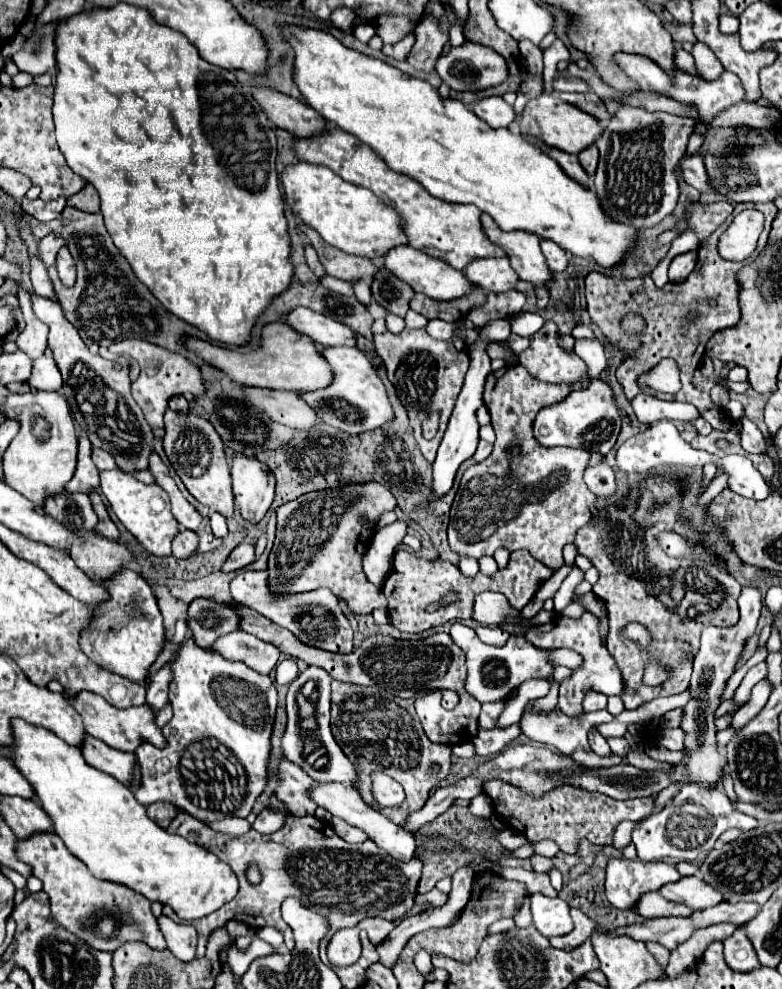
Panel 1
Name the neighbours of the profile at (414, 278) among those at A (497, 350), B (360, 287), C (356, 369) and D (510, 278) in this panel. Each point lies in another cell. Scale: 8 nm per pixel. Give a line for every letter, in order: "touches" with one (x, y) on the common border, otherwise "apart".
A: apart
B: apart
C: apart
D: touches (468, 278)

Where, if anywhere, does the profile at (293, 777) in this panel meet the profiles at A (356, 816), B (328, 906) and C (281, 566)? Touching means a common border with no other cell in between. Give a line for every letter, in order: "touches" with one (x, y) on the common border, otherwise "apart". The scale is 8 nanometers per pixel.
A: touches (313, 797)
B: touches (300, 815)
C: apart

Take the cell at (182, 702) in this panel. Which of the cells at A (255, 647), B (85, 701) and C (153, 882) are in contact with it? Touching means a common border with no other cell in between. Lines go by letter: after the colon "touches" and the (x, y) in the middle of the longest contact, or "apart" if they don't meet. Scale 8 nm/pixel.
A: touches (236, 661)
B: touches (153, 745)
C: touches (136, 798)

